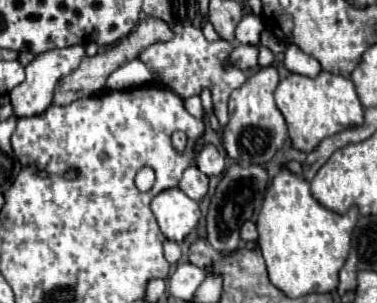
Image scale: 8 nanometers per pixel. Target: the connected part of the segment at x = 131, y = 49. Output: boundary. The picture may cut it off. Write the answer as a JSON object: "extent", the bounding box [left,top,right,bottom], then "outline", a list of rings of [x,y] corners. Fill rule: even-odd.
{"extent":[54,17,174,105],"outline":[[[144,17],[138,27],[128,35],[124,37],[120,43],[116,43],[114,47],[108,47],[108,49],[102,49],[100,53],[96,53],[94,57],[84,57],[82,63],[66,77],[62,77],[62,81],[56,85],[56,91],[54,91],[54,105],[70,105],[72,101],[76,99],[82,99],[90,93],[96,93],[100,91],[104,85],[106,85],[106,79],[112,71],[116,71],[118,67],[126,65],[128,61],[136,59],[144,49],[148,49],[150,45],[154,43],[160,43],[160,41],[170,41],[170,37],[174,37],[174,33],[170,31],[170,27],[164,23],[164,21],[158,21],[156,17]]]}

